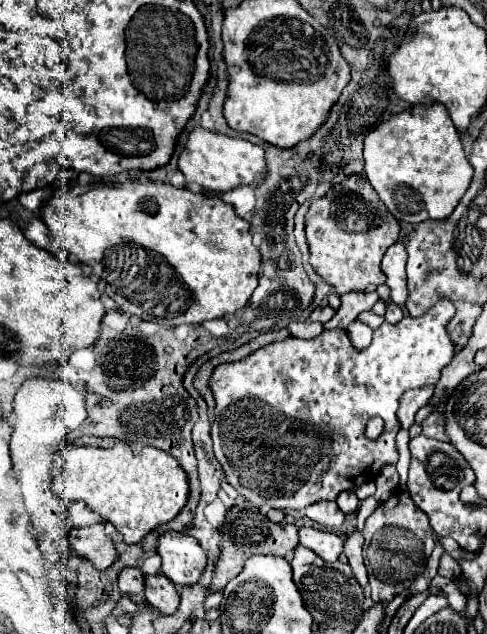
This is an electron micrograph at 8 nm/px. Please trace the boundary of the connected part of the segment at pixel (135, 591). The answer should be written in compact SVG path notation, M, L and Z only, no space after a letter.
M125 567L119 573L119 589L123 595L141 595L143 593L143 571L139 567Z

